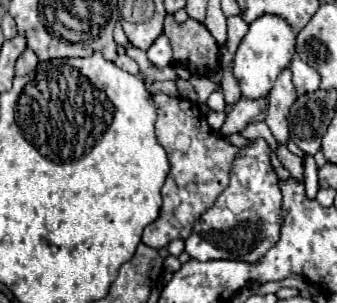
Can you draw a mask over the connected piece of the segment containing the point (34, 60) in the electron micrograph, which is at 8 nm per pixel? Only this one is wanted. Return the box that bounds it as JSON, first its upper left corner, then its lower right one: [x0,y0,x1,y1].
[16,49,38,77]

